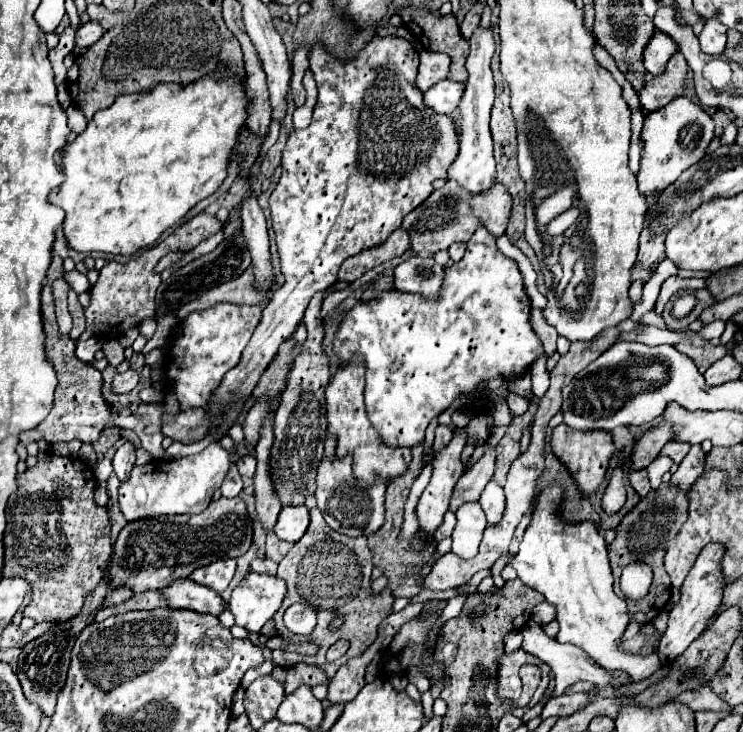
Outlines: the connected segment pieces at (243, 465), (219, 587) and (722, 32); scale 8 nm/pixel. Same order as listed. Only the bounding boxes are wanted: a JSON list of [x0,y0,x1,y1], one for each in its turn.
[[236,456,256,478],[190,560,236,594],[700,20,726,54]]

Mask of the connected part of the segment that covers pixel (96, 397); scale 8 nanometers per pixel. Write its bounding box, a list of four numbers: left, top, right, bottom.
[22,284,114,444]

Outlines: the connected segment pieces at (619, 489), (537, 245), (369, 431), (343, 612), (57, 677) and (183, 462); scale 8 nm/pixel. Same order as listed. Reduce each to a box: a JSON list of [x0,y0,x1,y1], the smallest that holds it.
[[602,468,626,514],[526,216,542,258],[326,356,412,484],[272,510,392,678],[18,578,108,716],[118,442,242,520]]

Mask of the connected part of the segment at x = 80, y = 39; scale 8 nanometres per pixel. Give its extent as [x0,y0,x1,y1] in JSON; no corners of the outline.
[76,22,104,48]

